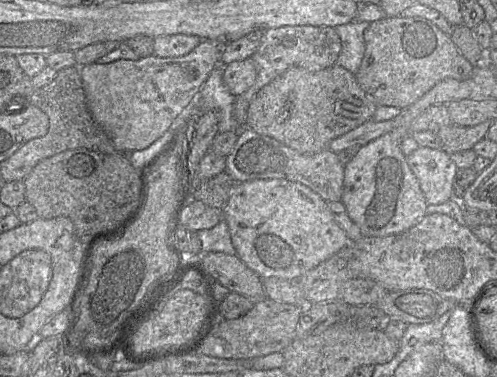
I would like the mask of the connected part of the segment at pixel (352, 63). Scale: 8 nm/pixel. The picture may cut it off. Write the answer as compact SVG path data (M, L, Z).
M354 20L336 27L341 39L342 49L335 64L353 74L357 73L365 53L364 31L370 23Z

